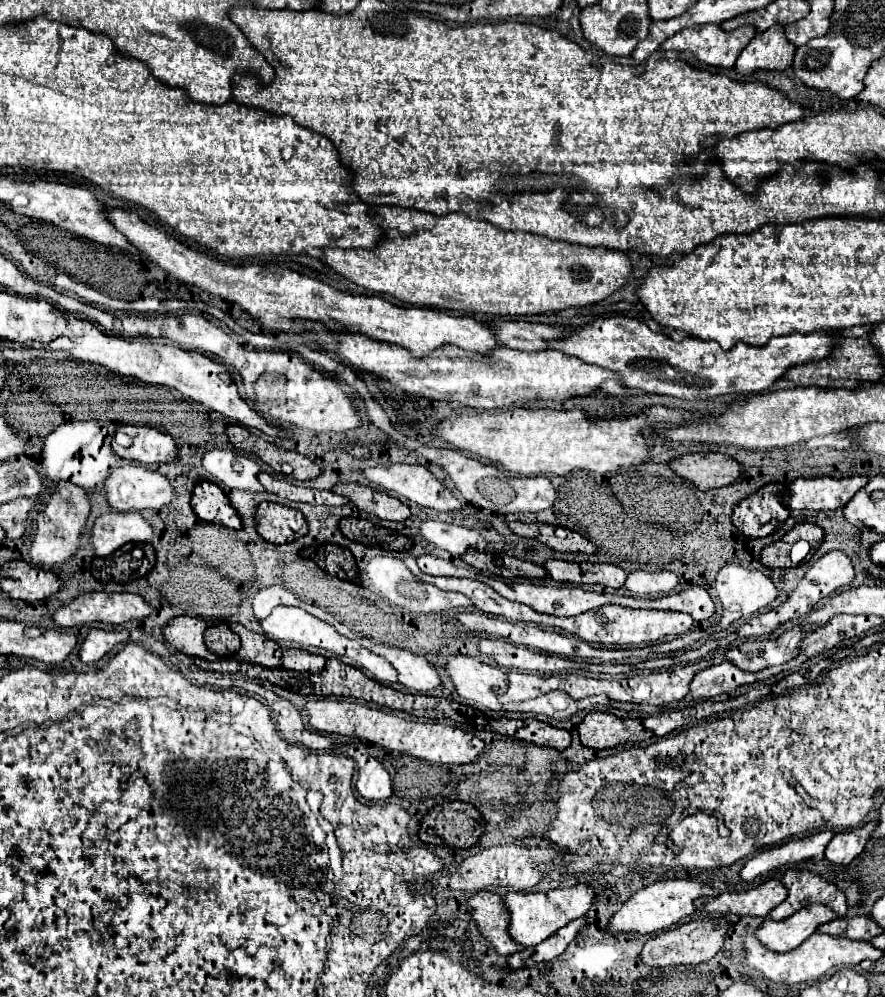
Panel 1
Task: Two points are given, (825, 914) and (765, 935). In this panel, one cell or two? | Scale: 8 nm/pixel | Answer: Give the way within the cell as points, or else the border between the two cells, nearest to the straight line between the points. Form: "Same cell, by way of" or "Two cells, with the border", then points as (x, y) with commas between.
Same cell, by way of (795, 931)

